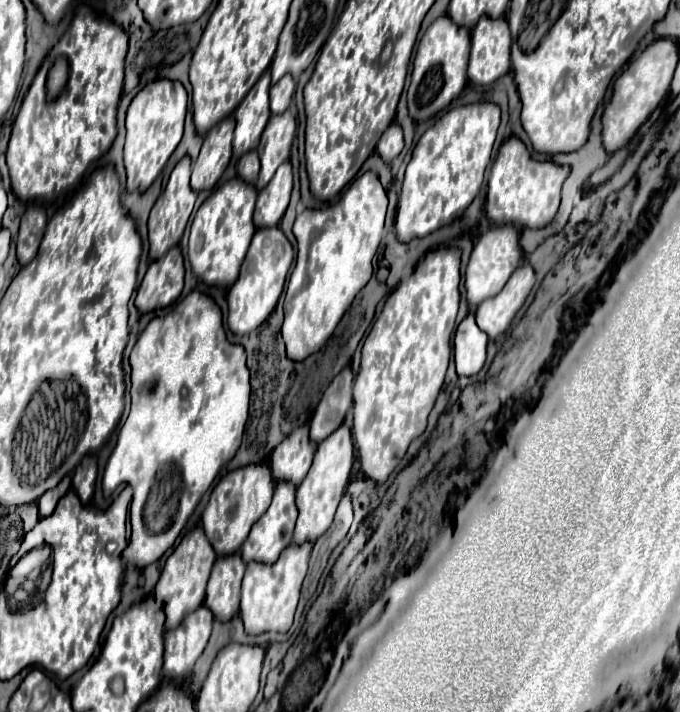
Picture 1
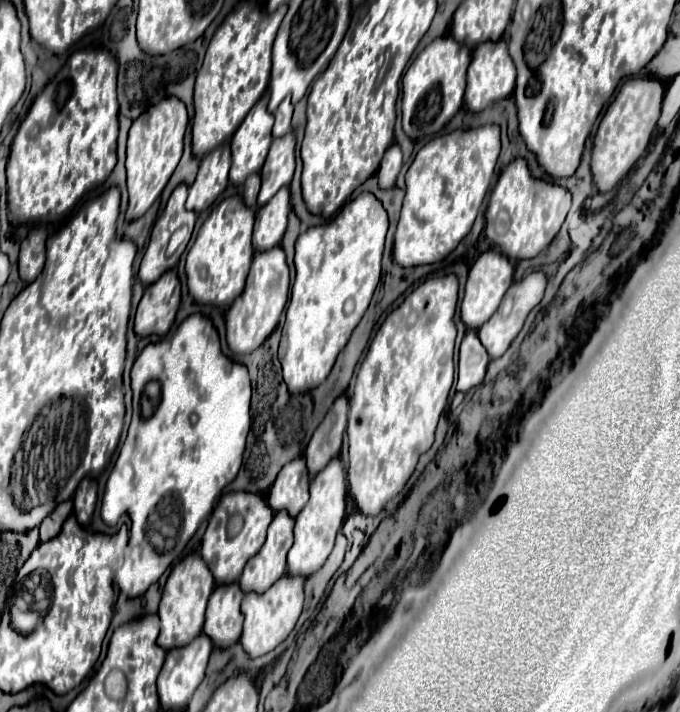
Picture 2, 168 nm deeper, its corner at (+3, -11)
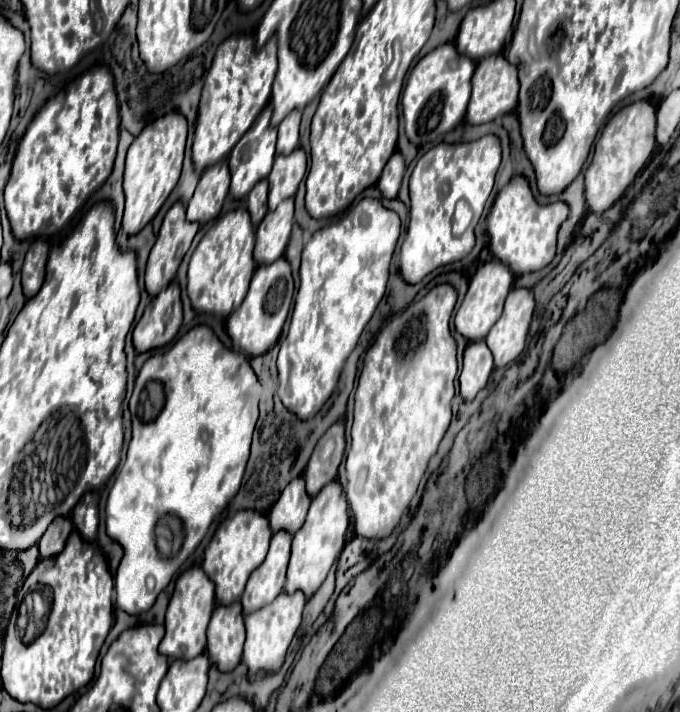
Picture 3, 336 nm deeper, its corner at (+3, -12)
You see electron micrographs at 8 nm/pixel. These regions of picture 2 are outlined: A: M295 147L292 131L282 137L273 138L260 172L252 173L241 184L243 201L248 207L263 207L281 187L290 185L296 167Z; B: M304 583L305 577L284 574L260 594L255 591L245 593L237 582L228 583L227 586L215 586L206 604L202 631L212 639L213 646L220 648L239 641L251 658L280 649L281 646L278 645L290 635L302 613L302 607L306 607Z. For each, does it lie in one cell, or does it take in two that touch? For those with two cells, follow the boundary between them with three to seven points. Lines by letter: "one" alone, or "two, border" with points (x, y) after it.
A: two, border (259, 173), (260, 187), (256, 195), (257, 207)
B: two, border (245, 593), (240, 601), (243, 618), (239, 640)

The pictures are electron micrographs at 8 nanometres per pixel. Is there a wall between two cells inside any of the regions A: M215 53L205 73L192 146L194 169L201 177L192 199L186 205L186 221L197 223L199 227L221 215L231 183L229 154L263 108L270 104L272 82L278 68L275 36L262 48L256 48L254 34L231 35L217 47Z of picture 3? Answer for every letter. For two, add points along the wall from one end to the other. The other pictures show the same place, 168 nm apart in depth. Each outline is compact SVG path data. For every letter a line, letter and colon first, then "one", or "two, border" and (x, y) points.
A: two, border (227, 158), (213, 163), (200, 174)

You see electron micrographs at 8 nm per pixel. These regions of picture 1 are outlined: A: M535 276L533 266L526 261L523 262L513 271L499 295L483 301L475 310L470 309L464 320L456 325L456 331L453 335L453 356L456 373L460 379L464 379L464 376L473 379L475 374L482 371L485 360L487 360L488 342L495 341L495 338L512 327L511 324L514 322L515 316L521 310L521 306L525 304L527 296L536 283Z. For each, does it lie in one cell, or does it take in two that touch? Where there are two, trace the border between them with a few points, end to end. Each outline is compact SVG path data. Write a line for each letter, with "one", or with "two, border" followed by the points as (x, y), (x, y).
A: two, border (474, 310), (476, 324), (489, 340)

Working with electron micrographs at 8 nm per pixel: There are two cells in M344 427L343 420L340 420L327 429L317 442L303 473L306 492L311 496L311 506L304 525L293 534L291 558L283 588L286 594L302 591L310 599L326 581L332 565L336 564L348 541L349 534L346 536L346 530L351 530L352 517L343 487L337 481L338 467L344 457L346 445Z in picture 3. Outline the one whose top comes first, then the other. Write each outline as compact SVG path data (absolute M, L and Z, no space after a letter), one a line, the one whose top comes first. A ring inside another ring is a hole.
M343 420L336 421L321 436L308 462L303 480L311 497L317 496L321 488L337 481L338 467L345 452L345 433Z
M332 481L321 488L317 496L311 497L311 506L304 525L293 534L291 558L283 588L286 594L302 591L310 599L326 581L332 565L336 564L348 541L349 534L346 536L346 530L351 530L352 517L347 497L340 484L339 481Z

